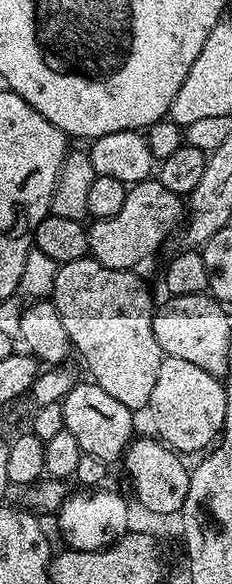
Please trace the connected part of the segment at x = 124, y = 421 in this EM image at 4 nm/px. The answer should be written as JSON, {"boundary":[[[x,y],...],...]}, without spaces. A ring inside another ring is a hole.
{"boundary":[[[77,383],[64,396],[62,402],[64,406],[64,428],[70,431],[70,435],[74,435],[74,439],[78,439],[78,447],[81,453],[94,455],[97,459],[115,463],[120,456],[123,458],[129,452],[130,446],[133,444],[133,410],[122,407],[122,403],[118,403],[118,399],[114,399],[111,395],[106,395],[106,391],[102,391],[102,387],[98,387],[94,383],[87,384]]]}

